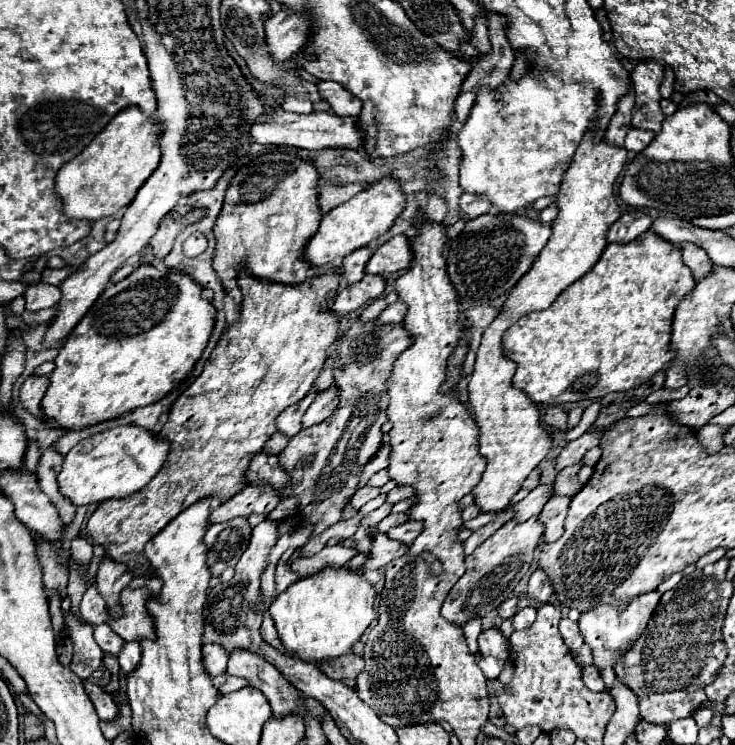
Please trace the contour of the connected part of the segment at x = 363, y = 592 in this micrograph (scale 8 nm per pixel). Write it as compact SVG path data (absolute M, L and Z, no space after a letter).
M321 569L321 573L297 579L289 589L275 597L269 615L287 651L303 661L321 661L351 651L353 643L365 633L375 617L375 587L357 569Z

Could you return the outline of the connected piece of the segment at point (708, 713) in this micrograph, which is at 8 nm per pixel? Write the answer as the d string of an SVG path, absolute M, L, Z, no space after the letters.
M703 707L703 709L699 709L699 711L695 711L695 713L693 713L693 719L697 721L697 725L699 725L699 727L709 725L713 717L715 717L715 711L713 711L711 707Z

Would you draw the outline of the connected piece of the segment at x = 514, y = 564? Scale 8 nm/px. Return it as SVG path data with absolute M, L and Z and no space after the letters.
M531 517L525 523L517 523L517 519L511 519L501 529L497 529L485 543L481 543L471 555L465 557L467 571L449 591L441 615L455 625L463 625L471 617L485 615L507 601L513 595L513 589L517 587L521 577L531 567L533 551L541 541L543 531L545 527L537 517Z

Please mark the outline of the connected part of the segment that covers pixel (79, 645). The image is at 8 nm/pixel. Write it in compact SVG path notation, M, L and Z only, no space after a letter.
M71 613L65 615L65 623L69 625L71 641L75 647L73 661L69 667L77 677L89 679L89 675L93 675L99 669L103 659L103 653L93 639L93 629L89 623L81 623L79 619L75 619Z

